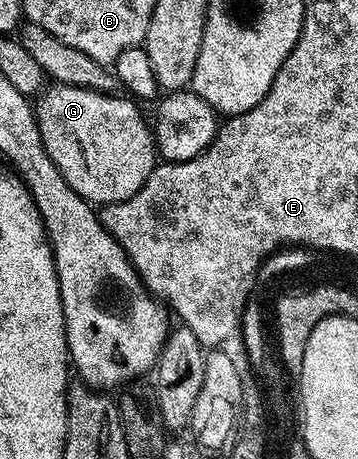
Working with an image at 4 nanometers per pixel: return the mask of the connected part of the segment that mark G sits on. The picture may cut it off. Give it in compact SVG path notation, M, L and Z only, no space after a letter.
M60 83L47 86L36 99L38 128L48 157L52 157L56 169L64 181L68 181L70 188L91 205L119 203L132 197L141 189L144 181L148 181L156 166L151 124L142 120L137 107L139 104L133 98L121 99L120 96L118 93L105 95L102 91Z

